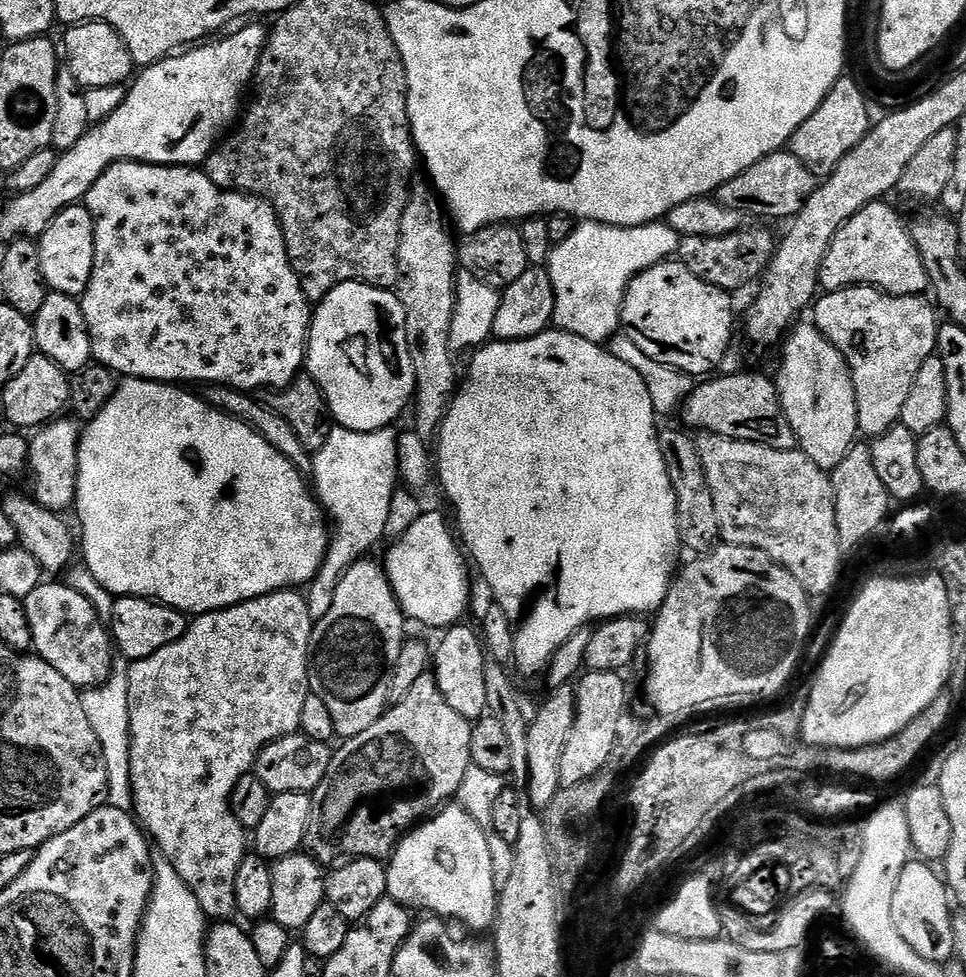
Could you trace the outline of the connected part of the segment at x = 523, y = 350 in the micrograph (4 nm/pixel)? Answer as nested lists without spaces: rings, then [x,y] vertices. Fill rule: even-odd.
[[[547,330],[547,331],[544,331],[544,332],[542,332],[542,333],[538,333],[538,335],[537,335],[537,336],[536,336],[536,337],[530,337],[530,338],[529,338],[529,339],[528,339],[528,340],[514,340],[514,341],[508,341],[508,340],[496,340],[496,341],[495,341],[495,342],[489,342],[489,343],[487,343],[487,344],[485,344],[485,345],[483,345],[483,346],[480,346],[480,347],[477,347],[477,348],[476,348],[476,349],[475,349],[475,352],[474,352],[474,355],[476,355],[476,357],[474,357],[474,358],[473,358],[473,360],[472,360],[472,365],[470,365],[470,366],[469,366],[469,368],[468,368],[468,377],[466,377],[466,378],[465,378],[465,380],[464,380],[464,377],[463,377],[463,380],[462,380],[462,383],[461,383],[461,384],[460,384],[460,385],[459,385],[459,387],[457,387],[457,390],[456,390],[456,397],[454,397],[454,399],[453,399],[453,400],[452,400],[452,405],[451,405],[451,406],[449,406],[449,407],[448,407],[448,413],[447,413],[447,414],[446,414],[446,418],[445,418],[445,419],[444,419],[444,424],[443,424],[443,426],[442,426],[442,427],[440,427],[440,435],[439,435],[439,436],[437,436],[437,437],[436,437],[436,439],[435,439],[435,441],[434,441],[434,472],[435,472],[435,475],[436,475],[436,476],[437,476],[437,477],[438,477],[438,484],[439,484],[439,480],[440,480],[440,484],[441,484],[441,486],[442,486],[442,487],[444,487],[444,492],[445,492],[445,494],[446,494],[446,495],[448,495],[448,500],[449,500],[449,502],[450,502],[450,503],[452,503],[452,508],[453,508],[453,510],[454,510],[454,511],[456,511],[456,524],[457,524],[457,525],[456,525],[456,524],[455,524],[455,527],[456,527],[456,528],[457,528],[457,529],[458,529],[458,536],[459,536],[459,539],[460,539],[460,540],[461,540],[461,541],[462,541],[462,544],[463,544],[463,547],[464,547],[464,548],[465,548],[465,549],[466,549],[466,552],[467,552],[467,548],[466,548],[466,547],[468,547],[468,552],[469,552],[469,554],[470,554],[470,555],[472,555],[472,560],[473,560],[473,562],[474,562],[474,563],[476,563],[476,564],[477,564],[477,566],[478,566],[478,567],[480,567],[480,573],[478,573],[478,576],[479,576],[479,579],[482,579],[482,580],[485,580],[485,581],[486,581],[486,583],[487,583],[487,584],[488,584],[488,585],[489,585],[489,586],[490,586],[490,590],[491,590],[491,591],[492,591],[492,599],[493,599],[493,601],[494,601],[494,602],[495,602],[495,604],[496,604],[496,605],[498,605],[498,607],[500,607],[500,608],[501,608],[501,609],[502,609],[502,610],[506,610],[506,618],[510,618],[510,622],[511,622],[511,623],[512,623],[512,625],[514,625],[514,626],[516,626],[516,625],[518,625],[518,627],[517,627],[517,628],[516,628],[516,637],[515,637],[515,638],[514,638],[514,664],[515,664],[515,667],[517,667],[517,666],[518,666],[518,667],[520,667],[520,672],[521,672],[521,674],[522,674],[522,675],[524,675],[524,676],[536,676],[536,675],[538,675],[538,674],[539,674],[539,672],[540,672],[540,675],[541,675],[541,673],[543,673],[543,672],[544,672],[544,671],[545,671],[545,669],[547,669],[547,667],[548,667],[548,665],[549,665],[549,664],[551,664],[551,663],[552,663],[552,656],[553,656],[553,655],[554,655],[554,654],[555,654],[555,653],[556,653],[556,651],[557,651],[557,650],[559,650],[559,648],[561,648],[561,647],[562,647],[562,646],[563,646],[563,645],[564,645],[564,644],[565,644],[565,642],[566,642],[566,641],[567,641],[567,640],[569,640],[569,639],[570,639],[570,637],[572,637],[572,636],[573,636],[573,634],[574,634],[574,633],[575,633],[575,632],[579,632],[579,631],[581,631],[581,630],[584,630],[584,629],[587,629],[587,628],[588,628],[588,627],[589,627],[589,625],[588,625],[588,623],[590,623],[590,622],[591,622],[591,620],[596,620],[596,621],[595,621],[595,622],[607,622],[607,621],[610,621],[610,620],[615,620],[615,619],[617,619],[617,618],[628,618],[628,617],[631,617],[631,616],[632,616],[632,615],[633,615],[633,614],[648,614],[648,613],[644,613],[644,612],[649,612],[649,614],[652,614],[652,613],[655,613],[655,612],[656,612],[656,611],[657,611],[657,610],[659,610],[659,608],[660,608],[660,607],[661,607],[661,606],[662,606],[662,602],[663,602],[663,601],[664,601],[664,599],[665,599],[665,598],[666,598],[666,594],[667,594],[667,593],[668,593],[668,588],[669,588],[669,587],[670,587],[670,586],[671,586],[671,585],[672,585],[672,582],[673,582],[673,579],[674,579],[674,577],[675,577],[675,576],[676,576],[676,575],[677,575],[677,572],[678,572],[678,563],[677,563],[677,564],[676,564],[676,559],[678,559],[678,558],[679,558],[679,556],[680,556],[680,552],[681,552],[681,553],[682,553],[682,545],[681,545],[681,543],[680,543],[680,527],[679,527],[679,526],[678,526],[678,510],[677,510],[677,509],[676,509],[676,495],[675,495],[675,494],[674,494],[674,490],[673,490],[673,489],[672,489],[672,483],[671,483],[671,482],[670,482],[670,474],[669,474],[669,473],[668,473],[668,471],[667,471],[667,470],[666,470],[666,462],[665,462],[665,461],[664,461],[664,459],[663,459],[663,458],[662,458],[662,450],[661,450],[661,449],[660,449],[660,437],[659,437],[659,435],[658,435],[658,427],[657,427],[657,428],[656,428],[656,423],[658,423],[658,417],[657,417],[657,414],[656,414],[656,411],[655,411],[655,410],[654,410],[654,402],[650,402],[650,390],[646,390],[646,382],[642,382],[642,374],[638,374],[638,370],[634,370],[634,366],[626,366],[626,362],[622,362],[622,358],[614,358],[614,354],[613,354],[613,353],[612,353],[612,351],[611,351],[611,350],[609,350],[609,349],[608,349],[608,348],[607,348],[607,347],[605,347],[605,345],[604,345],[604,344],[595,344],[595,343],[594,343],[594,342],[590,342],[590,341],[589,341],[589,340],[587,340],[587,339],[586,339],[586,338],[578,338],[578,337],[577,337],[577,336],[575,336],[575,335],[574,335],[574,334],[570,334],[570,333],[569,333],[569,332],[562,332],[562,331],[559,331],[559,330]],[[527,588],[540,588],[540,593],[538,593],[538,594],[537,594],[537,596],[536,596],[536,597],[534,597],[534,598],[533,598],[533,600],[532,600],[532,605],[530,605],[530,606],[529,606],[529,608],[528,608],[528,609],[526,609],[526,610],[525,610],[525,612],[524,612],[524,613],[522,613],[522,614],[521,614],[521,616],[520,616],[520,611],[522,611],[522,610],[523,610],[523,608],[524,608],[524,591],[526,591],[526,590],[527,590]]]

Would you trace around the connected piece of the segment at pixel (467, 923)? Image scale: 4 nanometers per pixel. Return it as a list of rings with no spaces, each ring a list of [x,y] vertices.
[[[452,802],[412,829],[387,861],[388,896],[409,910],[425,908],[436,918],[463,925],[476,934],[493,927],[498,885],[484,828],[459,803]]]

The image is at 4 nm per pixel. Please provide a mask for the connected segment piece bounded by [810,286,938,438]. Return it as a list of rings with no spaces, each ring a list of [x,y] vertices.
[[[853,286],[837,292],[824,292],[811,305],[810,320],[834,345],[848,364],[858,406],[859,435],[885,436],[897,427],[902,405],[922,362],[936,352],[937,309],[919,296],[892,296],[878,288]]]

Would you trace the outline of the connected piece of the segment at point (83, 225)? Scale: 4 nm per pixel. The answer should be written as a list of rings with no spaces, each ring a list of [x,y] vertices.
[[[83,203],[72,204],[38,237],[42,258],[42,278],[53,292],[67,296],[83,297],[90,286],[90,274],[94,270],[94,218]]]

